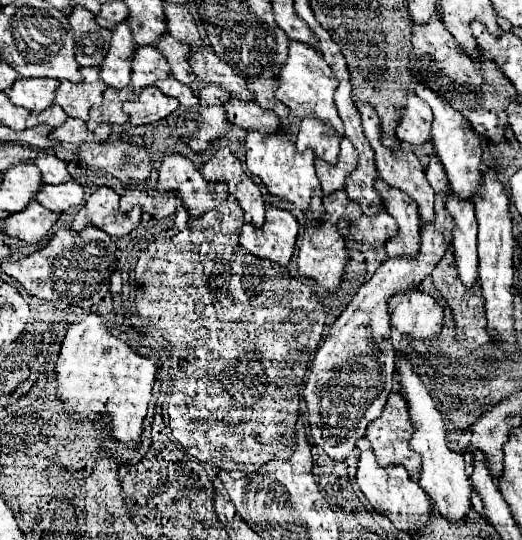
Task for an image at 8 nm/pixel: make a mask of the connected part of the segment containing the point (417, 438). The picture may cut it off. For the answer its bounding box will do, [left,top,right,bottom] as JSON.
[397,351,471,521]

